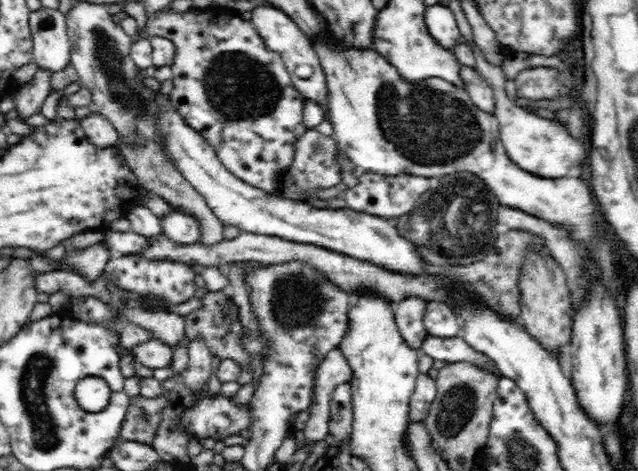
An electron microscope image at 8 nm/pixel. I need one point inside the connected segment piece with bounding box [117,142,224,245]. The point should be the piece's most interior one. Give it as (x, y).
(153, 169)

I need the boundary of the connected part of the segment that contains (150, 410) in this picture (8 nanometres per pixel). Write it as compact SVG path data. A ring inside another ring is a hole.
M168 391L154 398L146 398L141 394L130 398L130 406L125 414L119 432L119 439L152 444L162 420L162 412L168 404Z

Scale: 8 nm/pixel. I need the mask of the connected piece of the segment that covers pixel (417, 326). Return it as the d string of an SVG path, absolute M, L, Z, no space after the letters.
M418 296L402 299L394 305L395 321L399 325L399 331L403 333L404 340L418 352L427 335L424 326L424 313L427 302Z

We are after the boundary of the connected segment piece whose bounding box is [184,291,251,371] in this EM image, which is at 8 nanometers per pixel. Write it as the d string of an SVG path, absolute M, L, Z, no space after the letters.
M222 291L206 292L202 297L202 303L204 303L202 308L193 310L184 317L186 338L191 341L200 337L208 345L210 354L219 356L220 360L234 359L242 367L242 371L250 369L250 353L244 351L244 345L240 341L243 326L238 319L238 306L232 301L230 294Z

